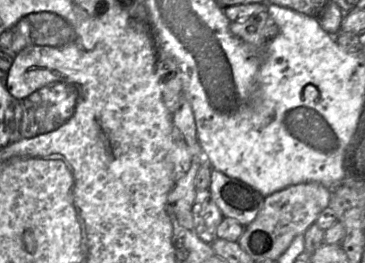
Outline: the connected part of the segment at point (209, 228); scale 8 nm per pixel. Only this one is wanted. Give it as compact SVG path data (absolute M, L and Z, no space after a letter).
M209 189L196 191L192 212L197 236L203 242L211 244L217 239L216 229L224 217L213 201Z

